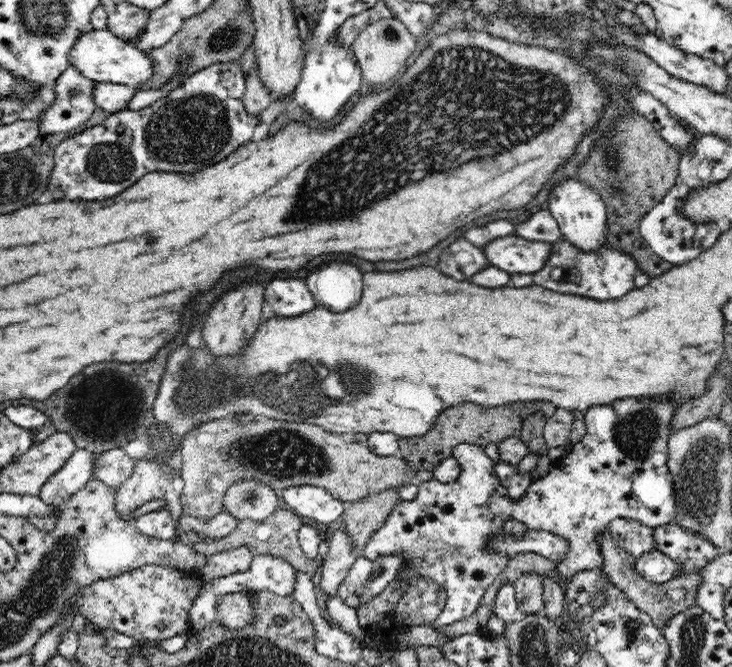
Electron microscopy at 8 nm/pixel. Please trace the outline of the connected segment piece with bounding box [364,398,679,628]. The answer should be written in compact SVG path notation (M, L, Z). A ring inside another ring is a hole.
M624 398L608 406L590 406L586 409L583 421L586 435L580 443L573 446L564 458L552 462L545 476L536 479L522 498L512 499L495 471L495 463L486 455L484 448L474 444L454 446L451 456L459 462L460 474L451 483L441 483L436 479L418 482L419 491L415 499L400 500L388 514L386 522L368 539L364 555L370 560L380 556L399 554L405 562L414 562L404 570L398 582L403 580L403 590L408 590L412 580L426 577L436 582L447 594L447 603L438 618L428 625L442 628L468 618L476 612L487 588L506 568L509 558L502 553L490 551L486 544L494 536L503 532L502 526L508 520L518 520L529 529L551 532L568 541L568 552L560 560L554 576L564 585L579 570L601 568L602 555L598 539L601 532L615 518L631 518L643 525L654 528L670 523L676 516L676 493L674 481L668 470L668 442L671 436L672 416L678 403L670 398Z

